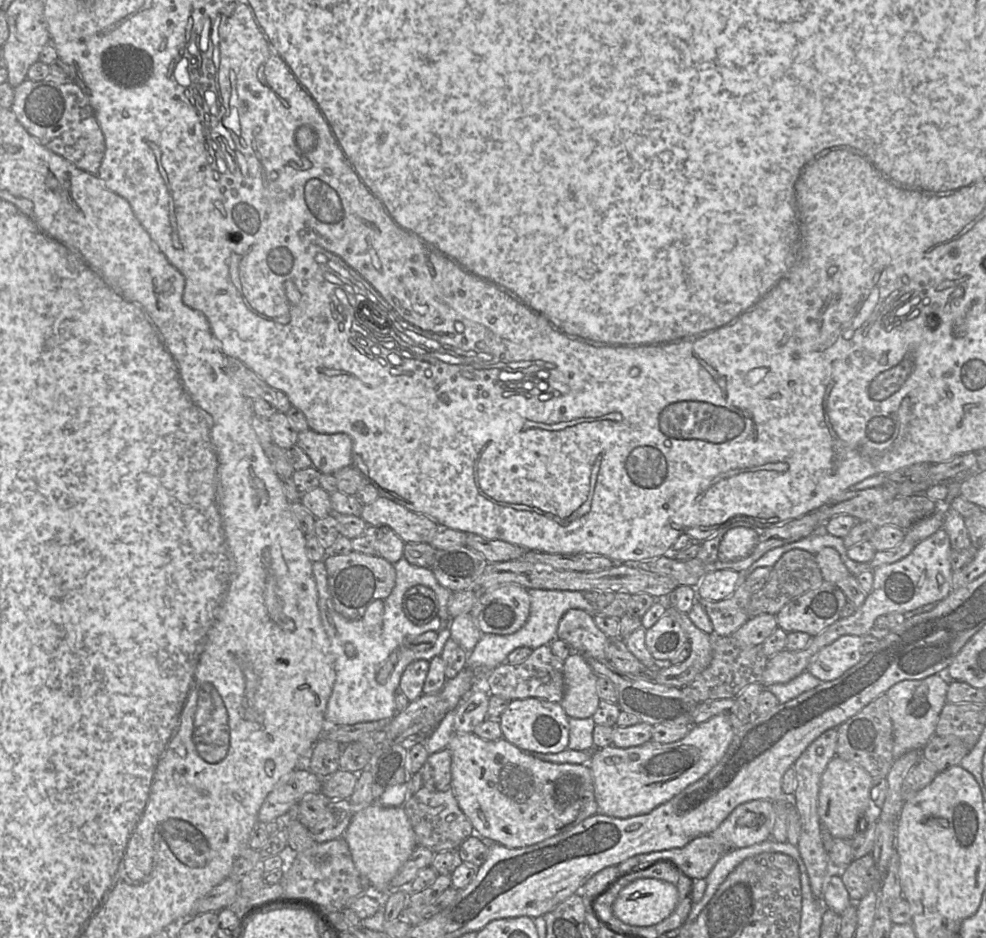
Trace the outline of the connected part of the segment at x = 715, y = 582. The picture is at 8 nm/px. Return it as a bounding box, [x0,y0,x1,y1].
[696,569,739,601]

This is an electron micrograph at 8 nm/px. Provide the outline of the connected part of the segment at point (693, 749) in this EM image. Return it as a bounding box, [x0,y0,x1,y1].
[588,715,735,819]

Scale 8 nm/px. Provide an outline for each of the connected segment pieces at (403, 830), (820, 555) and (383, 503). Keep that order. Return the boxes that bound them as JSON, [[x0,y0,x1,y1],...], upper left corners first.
[[343,801,417,894],[815,547,867,608],[360,496,441,543]]

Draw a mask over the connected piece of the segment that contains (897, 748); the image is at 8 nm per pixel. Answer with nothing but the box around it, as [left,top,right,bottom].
[886,673,954,759]

